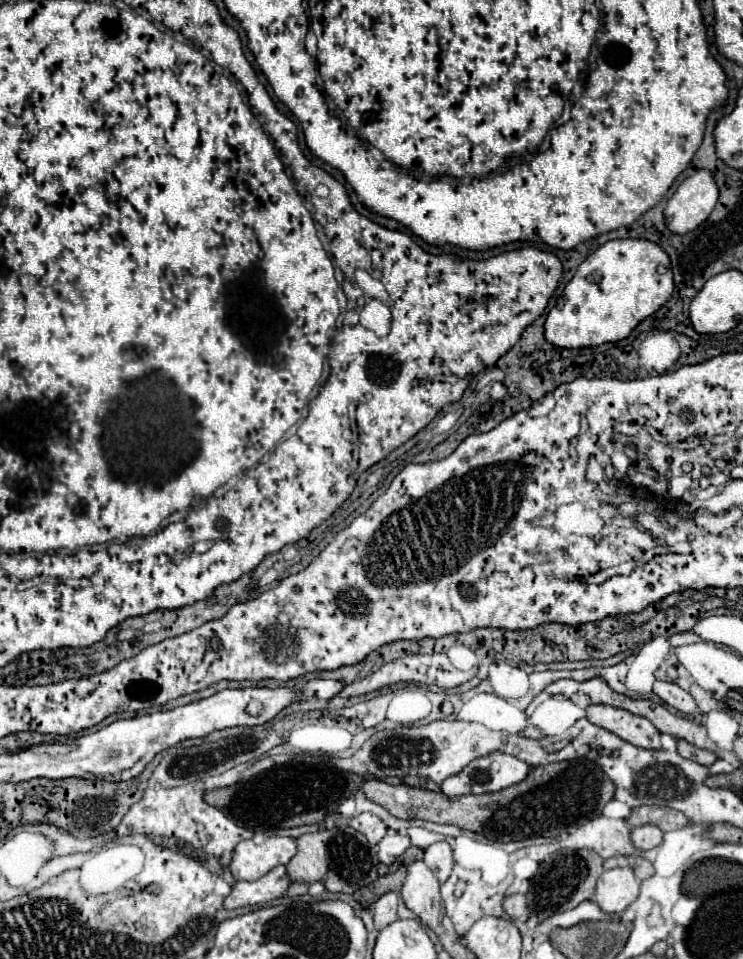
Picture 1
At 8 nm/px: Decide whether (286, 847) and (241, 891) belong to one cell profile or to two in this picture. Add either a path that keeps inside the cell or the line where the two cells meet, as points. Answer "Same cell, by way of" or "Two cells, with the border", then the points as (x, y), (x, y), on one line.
Two cells, with the border (236, 881), (258, 880), (258, 878), (262, 878), (262, 876), (265, 876), (268, 872), (271, 872), (272, 868), (275, 868), (279, 865), (286, 865)

